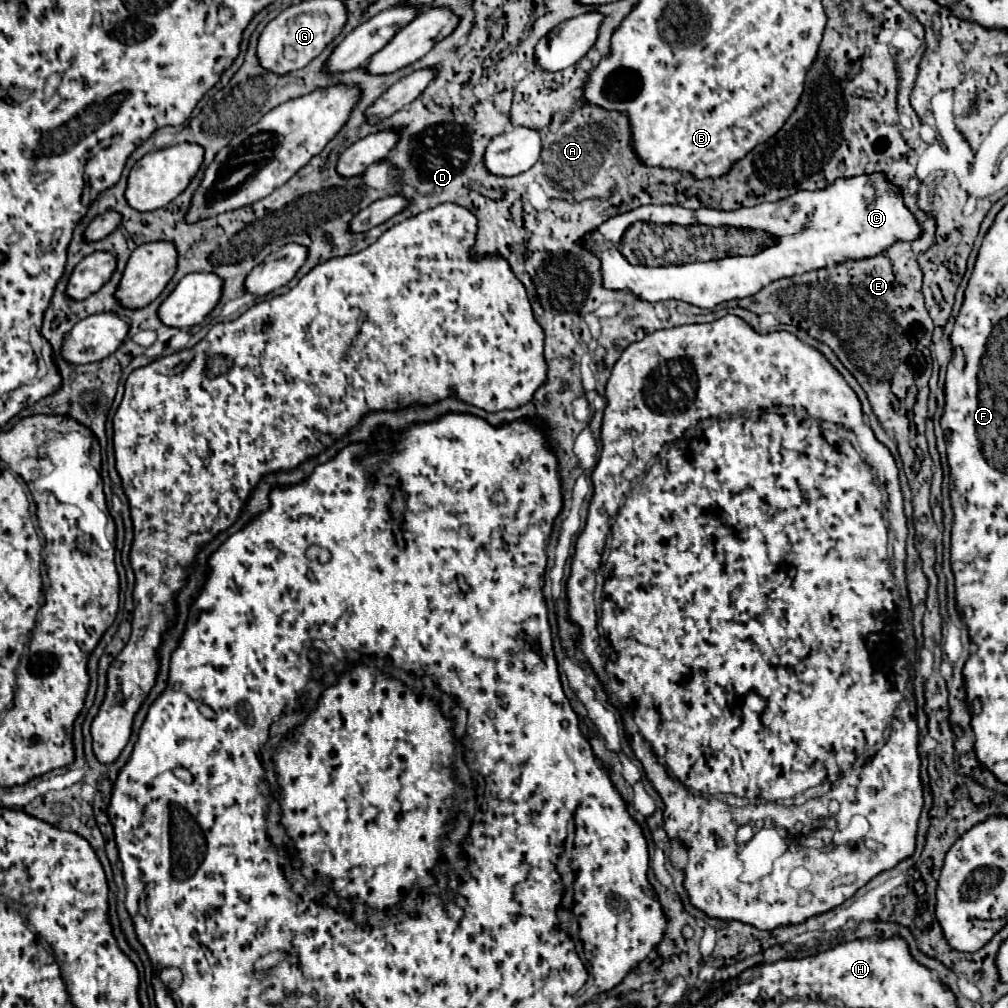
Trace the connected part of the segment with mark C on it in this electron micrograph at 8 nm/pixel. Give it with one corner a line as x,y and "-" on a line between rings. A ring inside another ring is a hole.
873,173
873,175
855,175
849,179
835,179
829,187
817,189
817,191
797,191
785,199
773,201
773,203
759,203
753,207
741,207
737,211
715,211
715,209
685,209
677,205
643,205
639,209
633,209
629,213
617,215
609,221
605,221
599,229
595,229
587,237
587,247
601,259
601,271
603,271
603,285
607,289
629,289
637,293
645,301
665,301
665,299
679,299
687,301
695,307
713,309
715,305
721,305
731,299
743,299
751,297
757,291
761,291
765,285
793,275
803,275
813,269
827,267
827,263
843,263
843,261
861,261
875,257
883,251
887,251
893,243
899,241
913,241
921,237
921,227
915,219
915,215
905,207
903,193
899,187
891,185
891,181
885,177
885,173
-
637,221
655,221
655,223
675,223
675,225
715,225
715,227
745,227
745,229
763,229
775,235
777,243
763,249
761,253
753,257
725,257
717,261
707,263
689,263
689,265
669,265
669,267
641,267
631,265
621,251
617,251
617,243
621,243
621,231
629,227
629,223

